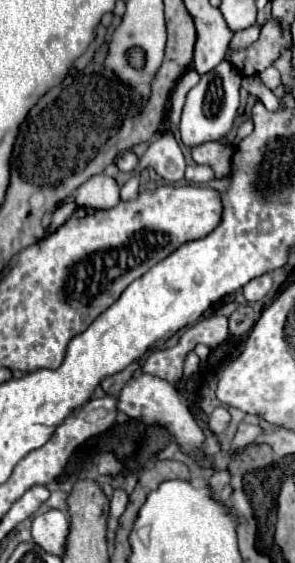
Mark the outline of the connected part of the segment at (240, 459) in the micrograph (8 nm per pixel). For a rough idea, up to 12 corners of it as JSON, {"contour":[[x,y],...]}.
{"contour":[[247,445],[229,463],[231,475],[273,463],[269,445]]}

